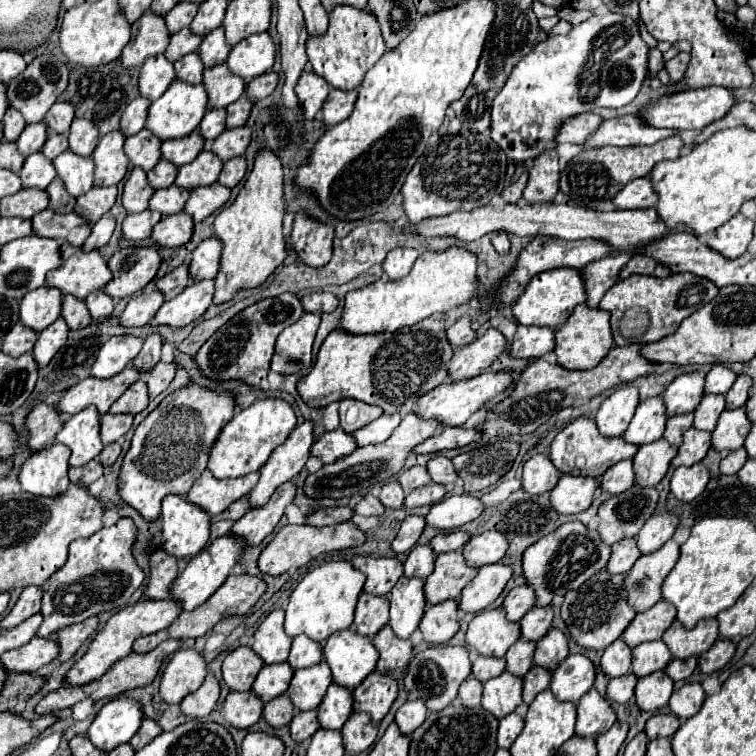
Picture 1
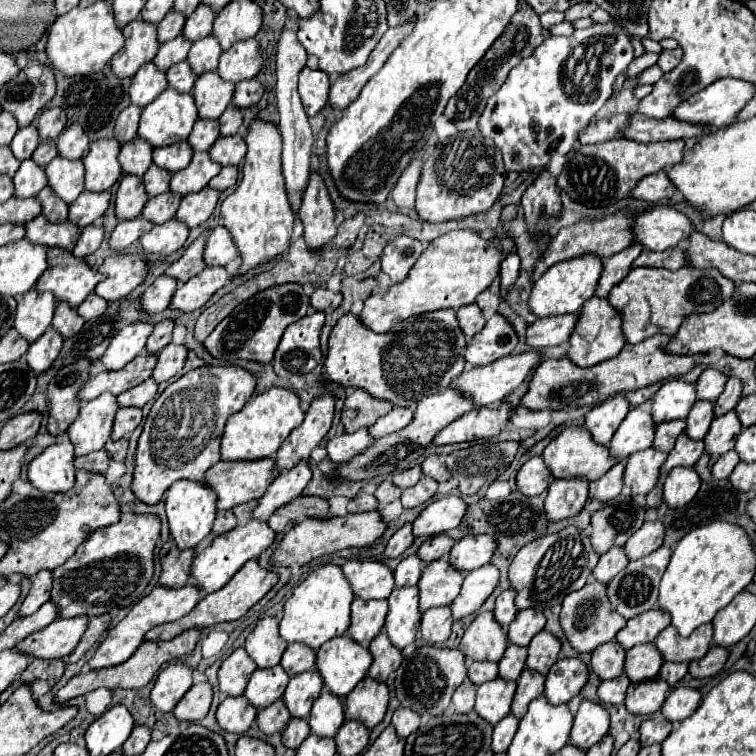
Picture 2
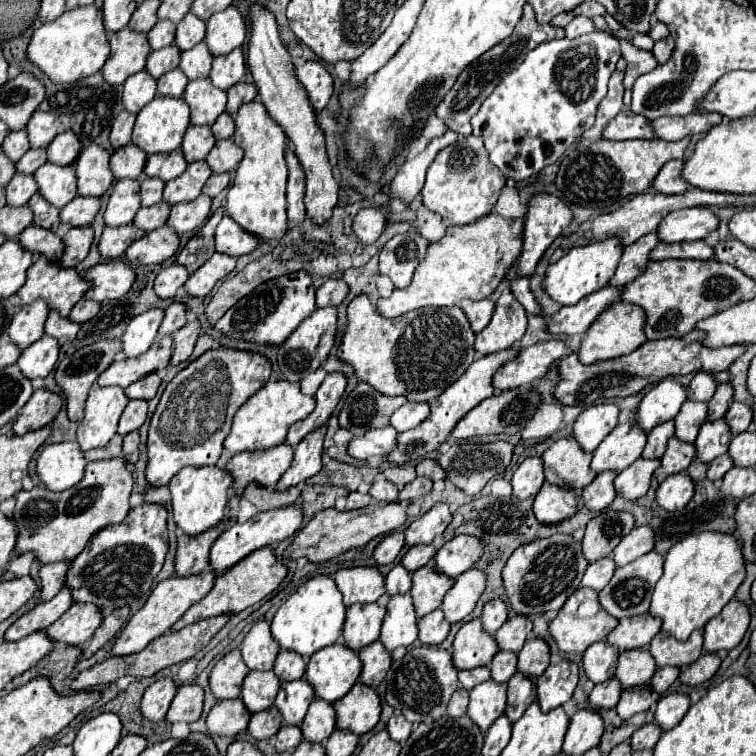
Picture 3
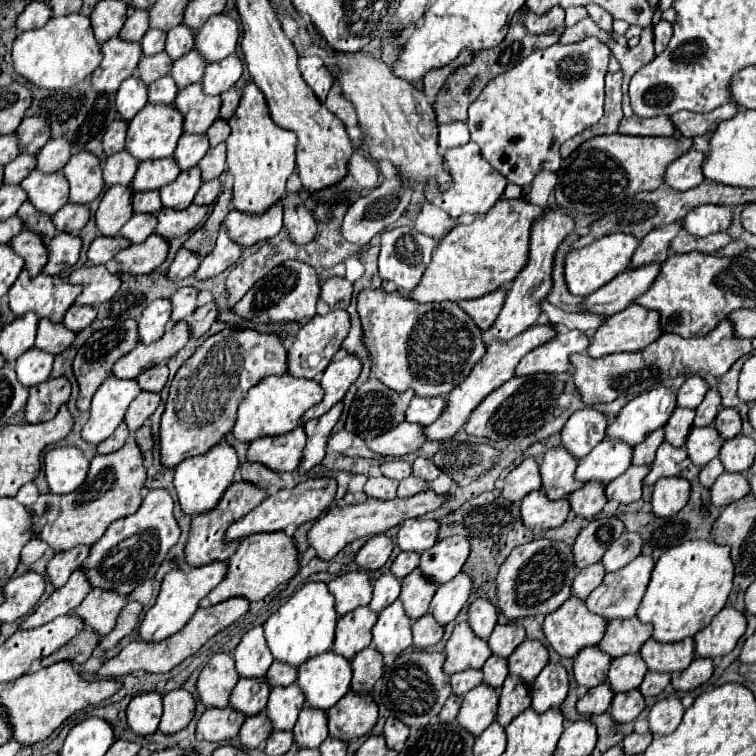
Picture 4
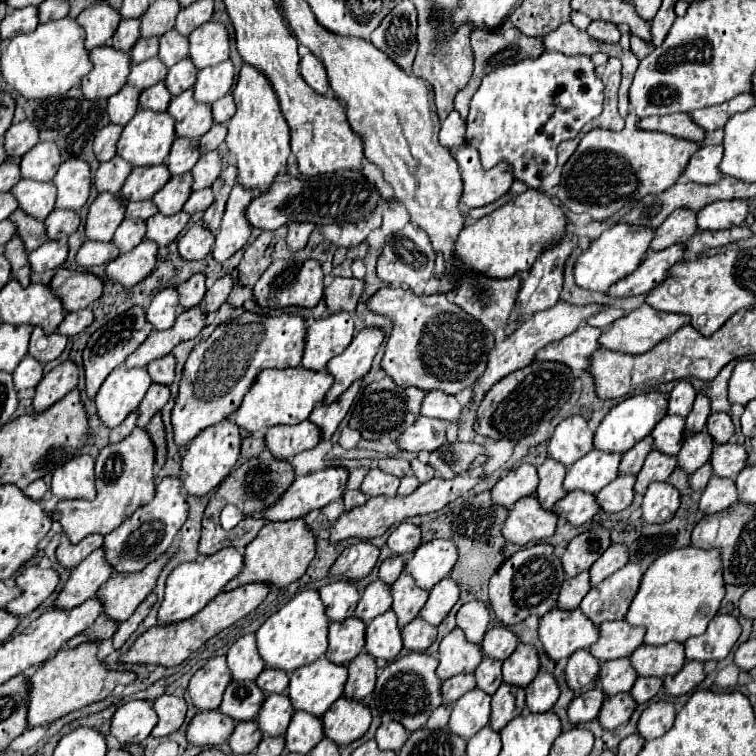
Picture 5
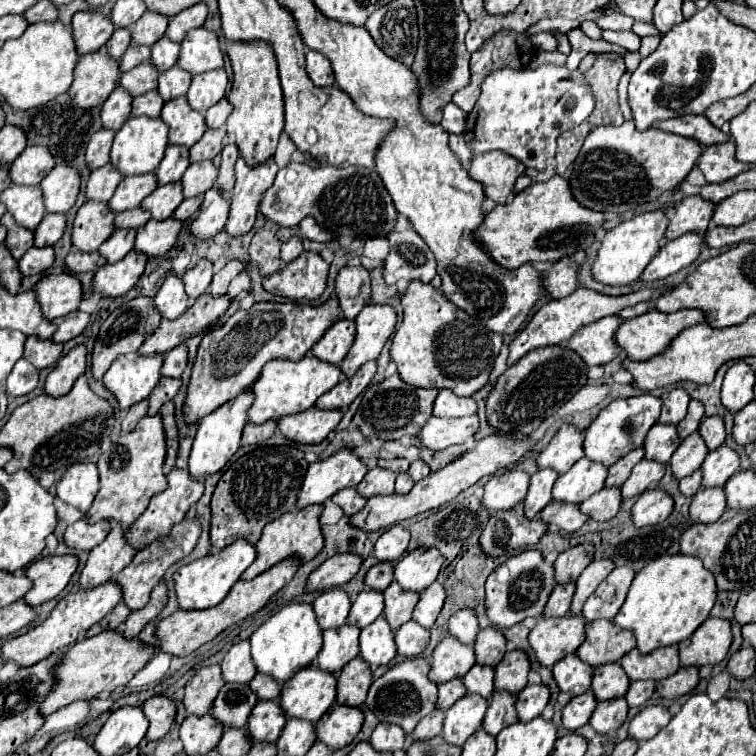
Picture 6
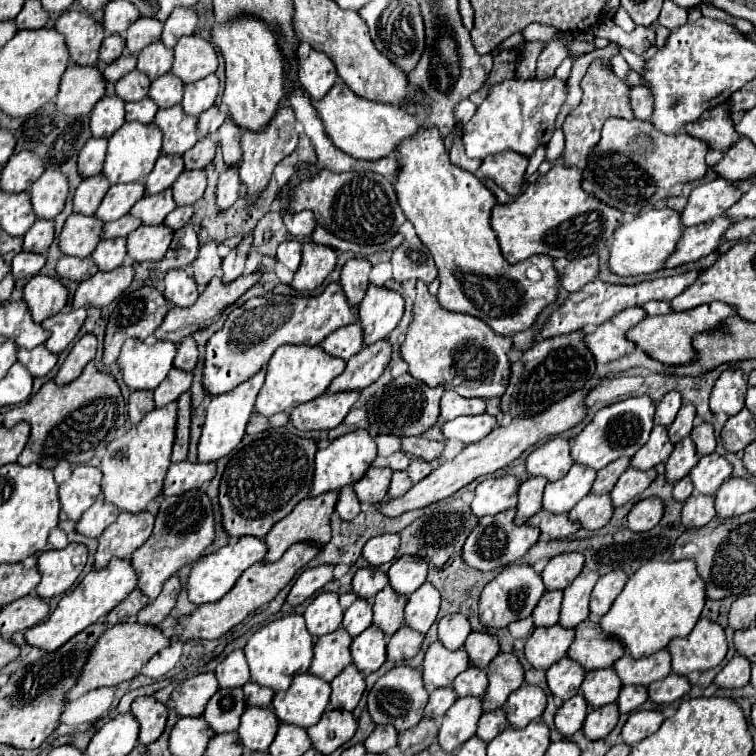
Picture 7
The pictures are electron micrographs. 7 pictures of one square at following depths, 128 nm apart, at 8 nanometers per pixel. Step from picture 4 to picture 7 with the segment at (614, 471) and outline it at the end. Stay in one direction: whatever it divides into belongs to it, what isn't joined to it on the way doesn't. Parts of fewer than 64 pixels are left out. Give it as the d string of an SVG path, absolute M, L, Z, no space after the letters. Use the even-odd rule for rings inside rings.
M574 464L564 478L546 484L542 508L552 514L570 512L570 508L590 492L594 478L596 478L596 470Z

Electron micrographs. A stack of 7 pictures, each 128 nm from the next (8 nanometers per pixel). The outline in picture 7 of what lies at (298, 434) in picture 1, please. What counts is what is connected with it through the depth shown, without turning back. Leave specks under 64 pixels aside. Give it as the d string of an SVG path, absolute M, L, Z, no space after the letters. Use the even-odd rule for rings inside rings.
M368 286L360 302L360 326L364 330L364 344L384 340L400 322L404 314L404 298L400 292L386 286Z

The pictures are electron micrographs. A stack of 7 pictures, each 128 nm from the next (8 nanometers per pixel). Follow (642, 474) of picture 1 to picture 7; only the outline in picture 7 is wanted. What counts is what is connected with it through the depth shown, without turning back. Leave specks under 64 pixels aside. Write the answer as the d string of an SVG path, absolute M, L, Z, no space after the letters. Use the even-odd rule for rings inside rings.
M588 494L586 498L582 498L570 512L568 518L572 522L578 522L582 528L586 530L598 530L602 526L608 524L608 520L612 518L612 502L608 494Z

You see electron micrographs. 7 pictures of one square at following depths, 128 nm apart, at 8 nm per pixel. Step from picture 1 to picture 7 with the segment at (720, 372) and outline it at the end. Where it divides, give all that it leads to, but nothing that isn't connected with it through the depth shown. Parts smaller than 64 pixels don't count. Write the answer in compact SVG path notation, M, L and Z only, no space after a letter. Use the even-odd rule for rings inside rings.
M668 392L658 404L656 404L656 414L654 414L654 424L662 424L662 426L670 426L676 418L678 408L682 406L680 394L678 392Z

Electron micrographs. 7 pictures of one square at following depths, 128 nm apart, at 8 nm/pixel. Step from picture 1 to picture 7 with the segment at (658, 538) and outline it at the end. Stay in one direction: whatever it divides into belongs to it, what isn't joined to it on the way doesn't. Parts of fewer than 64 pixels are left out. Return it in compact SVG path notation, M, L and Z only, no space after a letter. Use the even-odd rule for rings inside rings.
M588 572L578 576L570 586L564 588L564 600L560 608L560 620L558 624L562 628L576 628L580 622L584 622L590 614L588 602L590 602L590 592L598 580L596 572Z

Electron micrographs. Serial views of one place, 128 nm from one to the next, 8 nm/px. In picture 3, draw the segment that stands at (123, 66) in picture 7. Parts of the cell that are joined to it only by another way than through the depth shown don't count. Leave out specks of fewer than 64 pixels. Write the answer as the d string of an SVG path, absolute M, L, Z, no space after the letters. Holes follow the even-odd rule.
M158 22L150 32L148 32L148 42L152 50L160 50L164 46L170 46L174 42L174 32L176 32L176 24L168 24L168 22Z

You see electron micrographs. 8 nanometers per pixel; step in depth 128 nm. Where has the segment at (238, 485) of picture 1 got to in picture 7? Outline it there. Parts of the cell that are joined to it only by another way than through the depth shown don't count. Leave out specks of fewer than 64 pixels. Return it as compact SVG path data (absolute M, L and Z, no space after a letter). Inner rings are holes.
M360 390L340 392L340 394L324 394L308 404L300 404L290 412L290 422L298 430L330 430L338 426L352 404L360 398Z

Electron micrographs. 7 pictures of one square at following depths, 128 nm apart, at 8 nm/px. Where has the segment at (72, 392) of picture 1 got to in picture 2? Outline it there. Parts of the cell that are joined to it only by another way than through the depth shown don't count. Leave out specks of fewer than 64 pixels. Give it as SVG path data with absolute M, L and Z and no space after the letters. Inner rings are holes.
M144 350L130 364L126 364L122 370L104 370L98 376L90 378L84 384L84 388L80 390L78 398L92 400L92 398L100 396L102 392L112 392L114 396L118 396L120 392L126 392L126 390L138 386L140 382L148 380L152 376L156 362L158 362L158 356Z

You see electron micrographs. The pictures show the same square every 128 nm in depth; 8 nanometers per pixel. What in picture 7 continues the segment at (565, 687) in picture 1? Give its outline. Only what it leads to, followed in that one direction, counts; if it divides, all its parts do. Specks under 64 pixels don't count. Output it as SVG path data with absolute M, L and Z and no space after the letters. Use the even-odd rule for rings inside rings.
M524 684L516 692L512 692L502 706L506 712L508 724L512 728L526 728L532 720L540 718L546 708L546 696L538 686Z

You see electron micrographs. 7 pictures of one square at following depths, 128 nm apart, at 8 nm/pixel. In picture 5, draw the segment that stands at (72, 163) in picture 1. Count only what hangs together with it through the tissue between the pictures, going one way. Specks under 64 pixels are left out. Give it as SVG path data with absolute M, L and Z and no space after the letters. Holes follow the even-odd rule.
M20 180L10 192L16 196L18 208L40 222L54 210L56 188L52 188L50 182Z

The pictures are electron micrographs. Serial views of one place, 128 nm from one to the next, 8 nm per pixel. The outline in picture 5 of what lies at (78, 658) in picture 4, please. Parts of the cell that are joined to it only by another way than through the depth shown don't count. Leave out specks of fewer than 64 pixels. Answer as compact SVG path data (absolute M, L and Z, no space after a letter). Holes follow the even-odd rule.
M100 614L98 618L96 618L96 622L88 628L88 630L84 630L82 634L78 634L76 638L72 638L70 642L68 642L68 646L78 646L78 644L82 644L82 642L88 642L88 640L106 640L106 638L112 638L114 636L114 632L116 632L116 628L118 628L118 622L116 620L112 620L110 616L106 616L106 614Z

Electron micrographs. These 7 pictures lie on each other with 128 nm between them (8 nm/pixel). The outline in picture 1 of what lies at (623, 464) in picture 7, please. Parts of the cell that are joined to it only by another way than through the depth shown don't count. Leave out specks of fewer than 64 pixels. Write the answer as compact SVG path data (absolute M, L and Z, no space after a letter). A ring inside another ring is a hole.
M684 414L684 416L672 416L666 422L666 430L664 430L664 440L668 440L674 448L678 448L682 444L682 432L686 432L692 426L692 418L694 414Z

